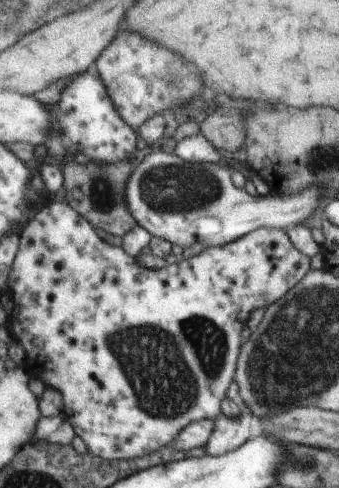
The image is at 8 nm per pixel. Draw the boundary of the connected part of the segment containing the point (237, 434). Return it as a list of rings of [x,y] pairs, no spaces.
[[[236,396],[237,401],[237,417],[217,417],[213,419],[213,427],[205,444],[205,455],[219,456],[227,451],[235,450],[243,445],[252,435],[261,433],[261,425],[253,416],[253,413],[245,407]]]

